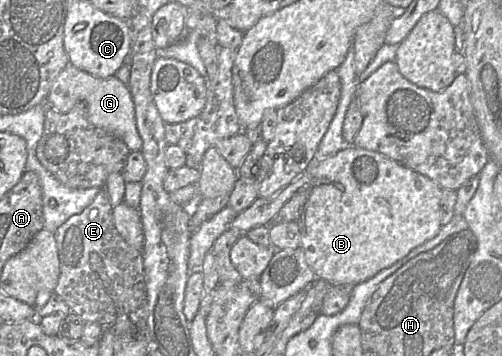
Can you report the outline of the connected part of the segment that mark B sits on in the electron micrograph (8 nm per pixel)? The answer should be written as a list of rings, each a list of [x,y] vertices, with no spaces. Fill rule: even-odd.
[[[351,144],[346,145],[336,154],[321,160],[316,167],[314,176],[302,190],[305,191],[305,204],[298,219],[300,248],[304,251],[306,261],[314,271],[316,278],[326,280],[333,285],[357,285],[374,277],[381,270],[403,259],[414,248],[433,239],[442,227],[440,208],[442,188],[436,182],[379,152],[358,148]]]

